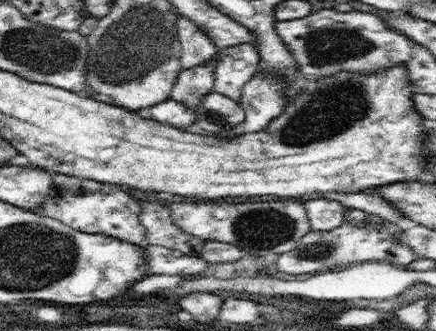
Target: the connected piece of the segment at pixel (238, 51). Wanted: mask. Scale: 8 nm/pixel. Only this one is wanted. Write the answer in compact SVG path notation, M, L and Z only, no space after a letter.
M242 43L220 48L213 91L239 102L244 85L259 71L260 54L256 46Z

